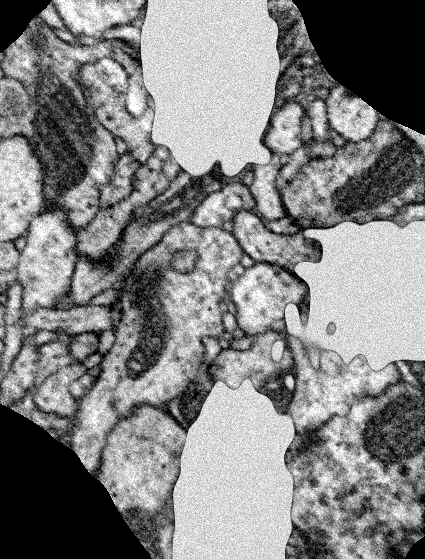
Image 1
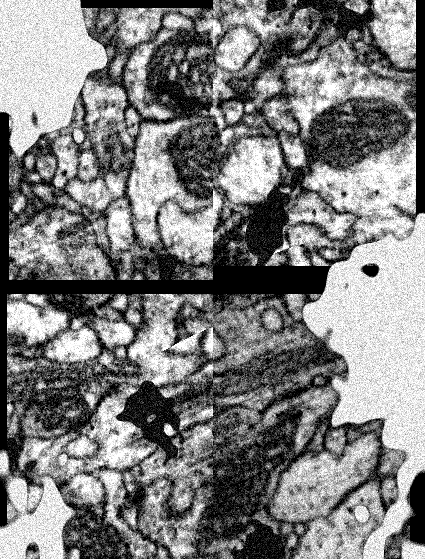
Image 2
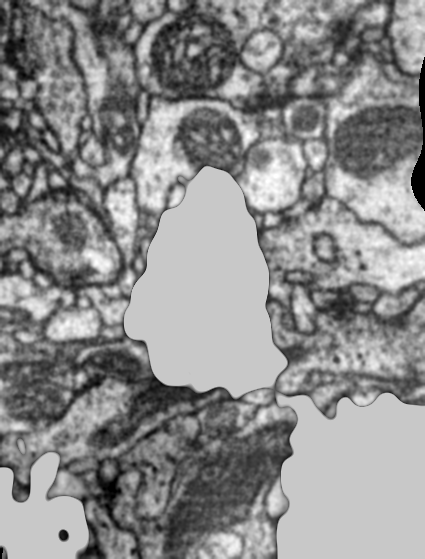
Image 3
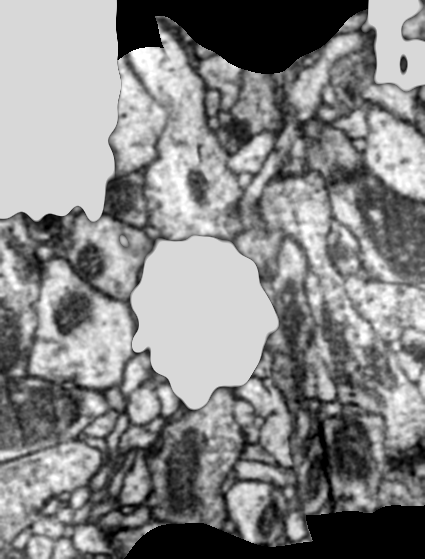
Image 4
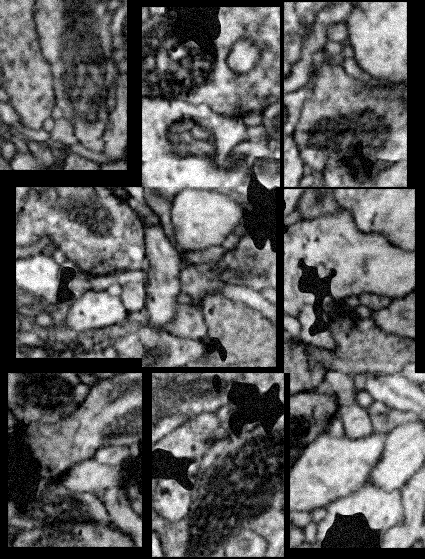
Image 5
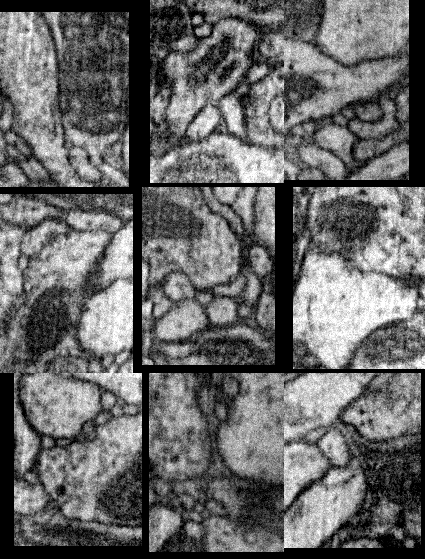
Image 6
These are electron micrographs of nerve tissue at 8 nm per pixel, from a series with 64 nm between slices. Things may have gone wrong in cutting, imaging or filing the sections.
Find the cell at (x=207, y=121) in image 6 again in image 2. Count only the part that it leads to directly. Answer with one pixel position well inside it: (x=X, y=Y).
(x=90, y=493)

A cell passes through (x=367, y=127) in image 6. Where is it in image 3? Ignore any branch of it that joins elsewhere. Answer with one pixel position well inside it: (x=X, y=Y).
(x=390, y=308)

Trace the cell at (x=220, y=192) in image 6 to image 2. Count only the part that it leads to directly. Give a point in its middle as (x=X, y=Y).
(x=118, y=220)

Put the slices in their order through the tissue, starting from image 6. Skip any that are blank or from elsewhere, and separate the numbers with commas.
6, 1, 4, 5, 3, 2

